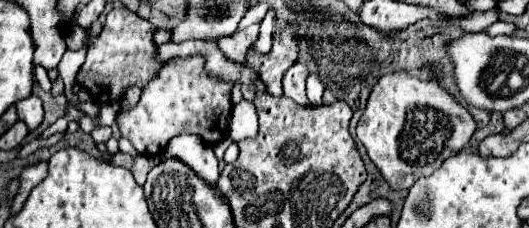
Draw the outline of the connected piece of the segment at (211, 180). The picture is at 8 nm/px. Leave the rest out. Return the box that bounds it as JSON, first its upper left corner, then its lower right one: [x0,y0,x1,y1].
[164,134,219,190]

